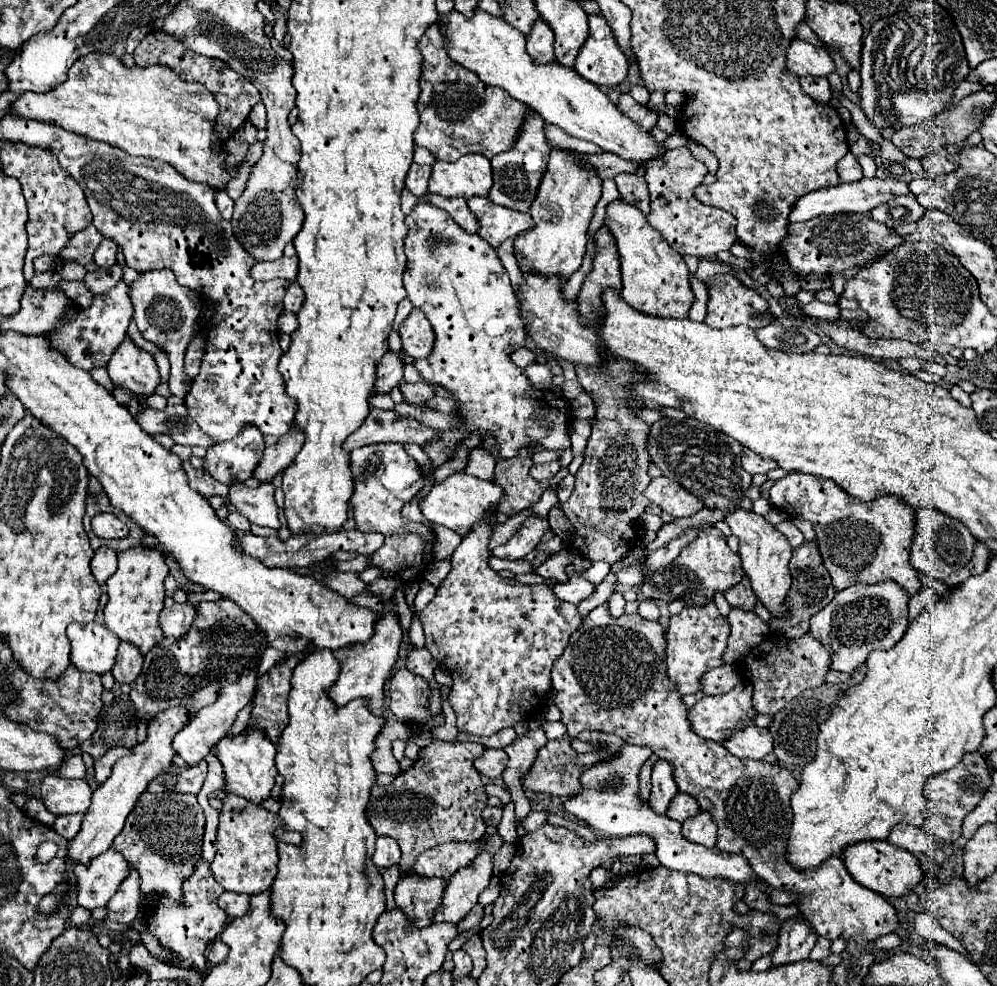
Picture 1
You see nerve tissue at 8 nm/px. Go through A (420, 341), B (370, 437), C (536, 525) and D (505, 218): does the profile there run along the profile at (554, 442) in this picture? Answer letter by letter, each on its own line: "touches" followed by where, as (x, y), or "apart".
A: touches (433, 330)
B: touches (433, 441)
C: apart
D: touches (485, 240)

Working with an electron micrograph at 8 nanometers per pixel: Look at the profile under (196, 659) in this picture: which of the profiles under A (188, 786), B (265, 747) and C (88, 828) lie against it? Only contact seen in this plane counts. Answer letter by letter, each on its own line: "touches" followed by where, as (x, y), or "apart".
A: apart
B: apart
C: touches (170, 708)

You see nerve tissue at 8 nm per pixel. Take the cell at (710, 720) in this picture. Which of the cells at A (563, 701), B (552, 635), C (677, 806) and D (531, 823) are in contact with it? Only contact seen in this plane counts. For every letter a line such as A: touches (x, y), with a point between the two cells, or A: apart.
A: touches (697, 733)
B: apart
C: apart
D: apart

